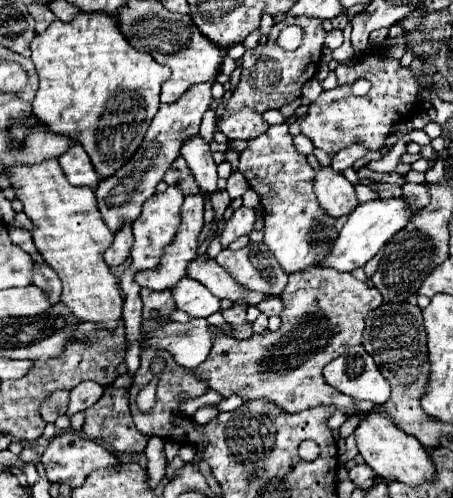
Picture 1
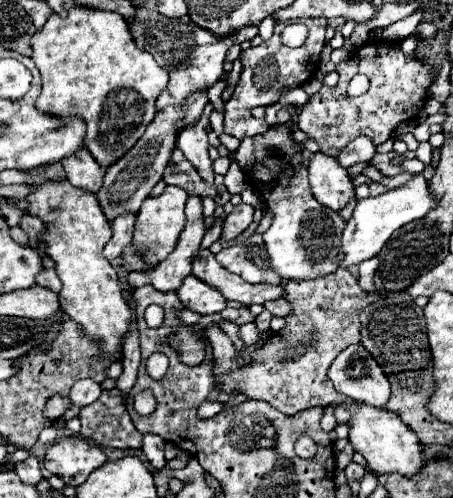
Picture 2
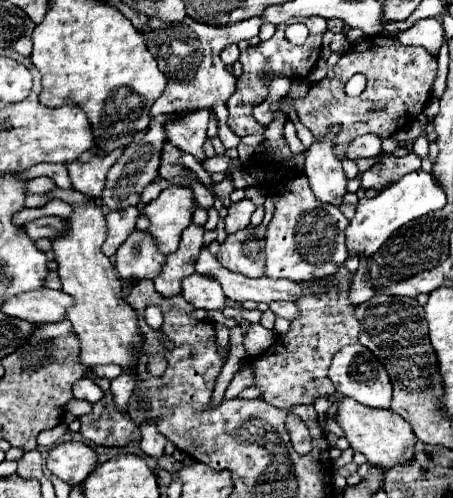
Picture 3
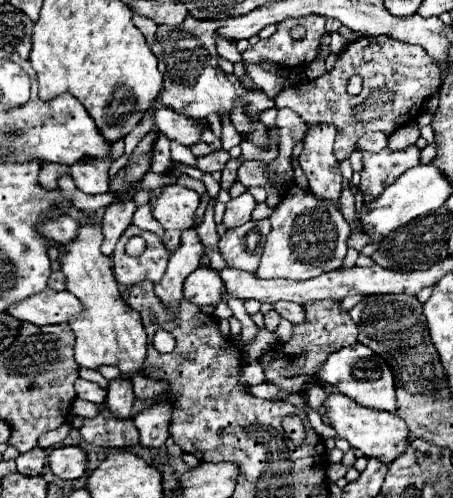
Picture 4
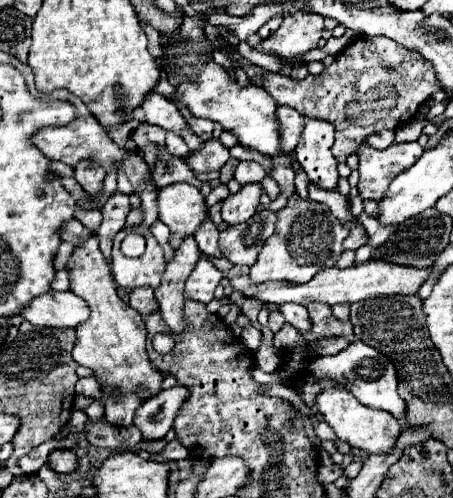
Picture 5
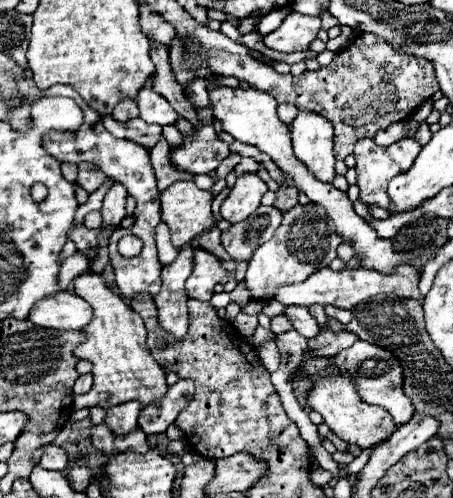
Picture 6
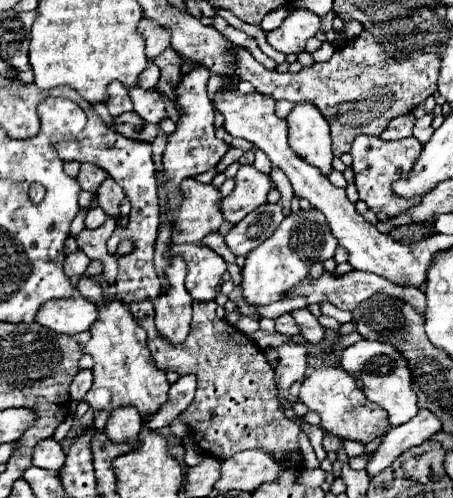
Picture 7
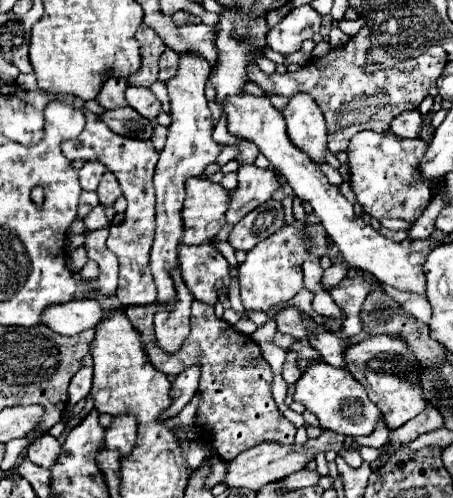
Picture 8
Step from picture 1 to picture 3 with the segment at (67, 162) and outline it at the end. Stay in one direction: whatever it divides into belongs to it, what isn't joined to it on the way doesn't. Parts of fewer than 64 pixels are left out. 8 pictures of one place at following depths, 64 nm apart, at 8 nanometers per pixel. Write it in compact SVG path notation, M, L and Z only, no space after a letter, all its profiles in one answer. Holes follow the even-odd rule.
M116 148L104 156L82 154L80 160L74 160L72 164L68 164L72 186L78 192L84 192L86 196L100 198L100 192L104 190L104 184L106 184L108 170L122 154L124 154L124 148Z

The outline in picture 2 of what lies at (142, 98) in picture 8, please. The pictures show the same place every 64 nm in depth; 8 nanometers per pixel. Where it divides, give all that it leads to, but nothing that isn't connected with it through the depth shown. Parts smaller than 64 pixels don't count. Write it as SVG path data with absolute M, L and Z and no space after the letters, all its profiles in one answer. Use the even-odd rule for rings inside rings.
M209 102L204 108L204 116L200 116L200 124L196 124L196 128L184 128L184 132L180 132L180 136L176 136L176 148L180 148L184 152L188 162L210 184L214 182L214 172L212 172L212 160L208 156L206 126L210 122L212 111L213 106Z

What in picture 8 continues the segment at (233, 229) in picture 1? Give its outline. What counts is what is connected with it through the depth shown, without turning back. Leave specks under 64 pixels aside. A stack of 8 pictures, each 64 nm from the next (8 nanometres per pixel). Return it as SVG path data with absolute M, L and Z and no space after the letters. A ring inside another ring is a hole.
M240 166L238 168L238 188L232 194L230 208L226 212L228 224L236 224L244 214L252 212L260 204L272 198L280 180L274 170L264 170L258 166Z

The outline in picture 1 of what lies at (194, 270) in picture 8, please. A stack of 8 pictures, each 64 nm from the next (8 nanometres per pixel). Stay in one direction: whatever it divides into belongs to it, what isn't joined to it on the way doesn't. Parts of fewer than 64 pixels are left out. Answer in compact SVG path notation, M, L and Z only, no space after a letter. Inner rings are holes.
M182 278L174 288L174 302L180 310L188 312L192 318L208 318L210 314L220 310L220 298L212 296L212 292L208 292L206 286L202 286L200 282L192 280L192 278Z

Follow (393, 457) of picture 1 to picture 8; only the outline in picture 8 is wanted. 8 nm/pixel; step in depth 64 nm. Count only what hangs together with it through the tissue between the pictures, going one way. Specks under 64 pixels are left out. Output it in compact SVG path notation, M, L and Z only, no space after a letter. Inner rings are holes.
M308 362L302 368L302 376L296 382L294 390L294 400L304 404L306 410L318 416L320 428L328 428L344 436L366 436L376 428L378 420L382 418L382 412L376 408L376 404L368 400L364 386L356 382L348 370L334 368L326 362Z

